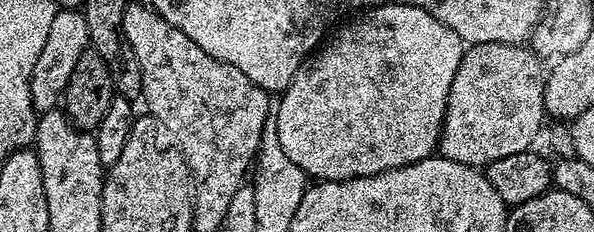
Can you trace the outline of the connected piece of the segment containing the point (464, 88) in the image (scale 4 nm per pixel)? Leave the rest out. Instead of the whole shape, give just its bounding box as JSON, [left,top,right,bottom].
[438,42,547,168]

